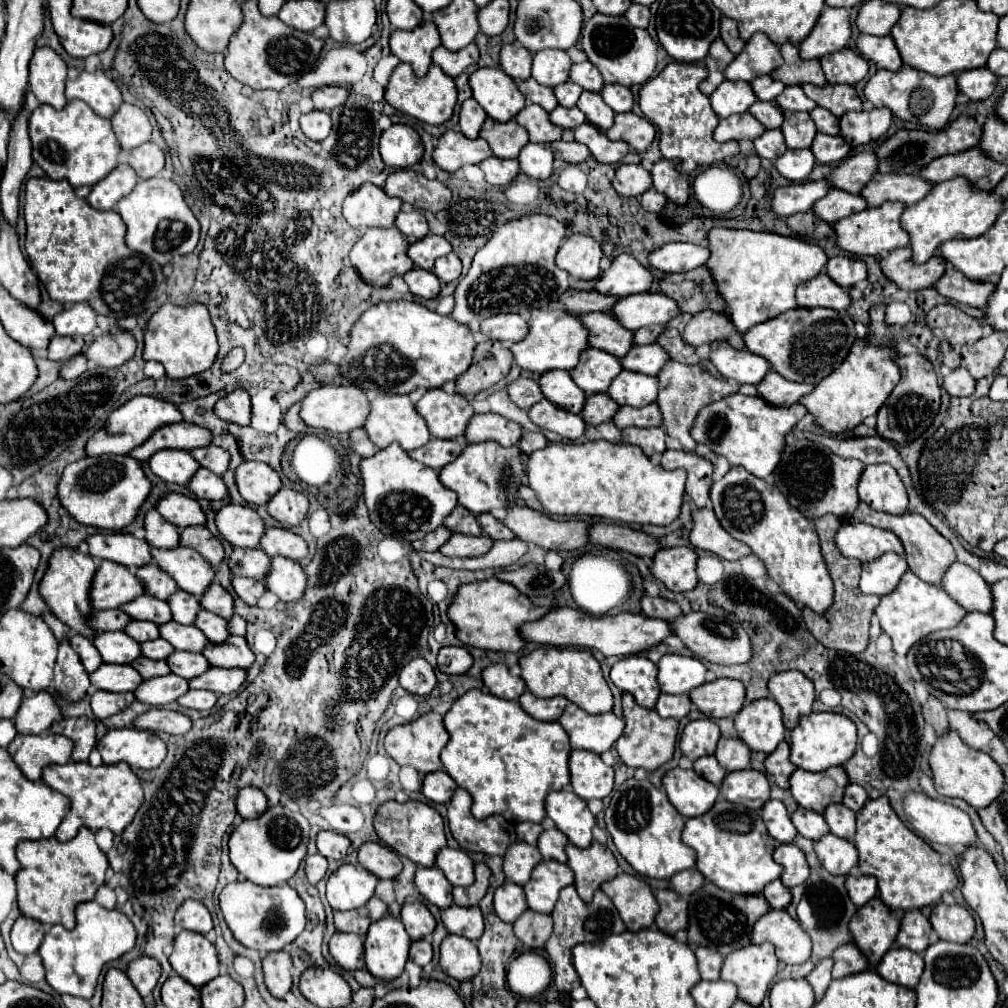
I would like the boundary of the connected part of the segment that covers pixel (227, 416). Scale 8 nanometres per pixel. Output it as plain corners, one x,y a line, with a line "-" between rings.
232,391
226,393
214,405
214,415
228,423
236,425
250,425
250,395
246,391

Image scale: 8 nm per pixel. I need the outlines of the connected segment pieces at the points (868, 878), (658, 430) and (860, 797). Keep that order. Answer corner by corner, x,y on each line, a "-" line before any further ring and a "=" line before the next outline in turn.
850,873
846,877
846,891
852,899
852,903
856,907
862,907
864,903
868,903
870,899
876,897
878,887
876,887
876,879
872,875
858,875
858,873
=
626,427
622,431
622,443
630,443
640,447
650,461
658,461
662,453
666,451
666,433
662,427
650,427
650,429
638,429
638,427
=
850,783
850,785
846,787
844,805
846,805
848,809
852,809
854,813
858,813
858,811
864,807
864,803
866,803
866,801
868,801
868,795
866,795
866,791
864,791
860,785

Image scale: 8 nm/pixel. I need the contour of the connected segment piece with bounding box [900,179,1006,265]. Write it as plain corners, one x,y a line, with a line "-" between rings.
950,179
946,183
934,185
922,201
904,207
904,213
900,217
902,229
910,235
912,263
920,265
928,261
936,253
938,245
946,239
972,239
984,235
984,231
990,229
1004,207
1006,205
1002,203
1002,199
992,193
972,189
966,179

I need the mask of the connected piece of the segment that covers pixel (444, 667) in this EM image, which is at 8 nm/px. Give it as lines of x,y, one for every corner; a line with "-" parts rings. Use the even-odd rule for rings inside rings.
442,647
438,651
438,669
448,675
464,675
472,667
472,655
466,647

